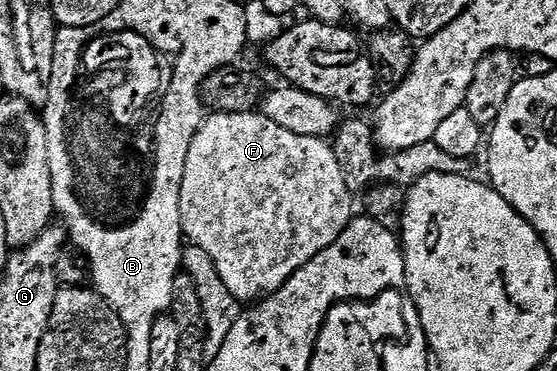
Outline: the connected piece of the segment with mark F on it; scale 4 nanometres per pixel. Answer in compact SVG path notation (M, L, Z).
M252 112L250 114L212 113L210 116L204 117L203 123L199 125L198 132L193 136L193 144L189 144L189 156L185 159L185 180L181 180L181 224L183 225L183 236L188 243L205 248L205 252L209 252L209 260L213 260L213 264L217 264L217 272L221 276L221 280L225 280L225 288L229 288L229 292L233 292L233 296L239 303L255 304L266 298L268 294L277 293L293 276L293 272L297 272L309 260L313 260L313 256L317 256L325 248L329 248L329 244L333 244L333 240L337 240L337 236L341 236L341 232L345 232L345 228L350 224L353 217L351 198L353 198L353 192L349 188L345 172L337 160L335 147L330 141L314 138L313 136L297 136L297 132L289 132L289 128L281 128L281 124L275 124L273 120L269 120L261 112Z

